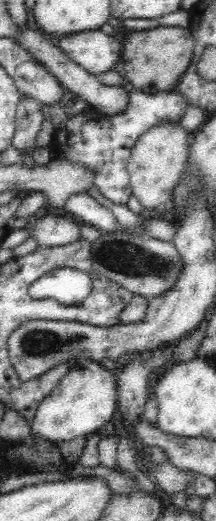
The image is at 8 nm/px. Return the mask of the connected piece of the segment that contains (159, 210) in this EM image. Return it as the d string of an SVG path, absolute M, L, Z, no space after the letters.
M159 121L147 131L143 131L140 139L131 148L127 169L130 175L132 193L139 199L145 212L152 217L168 218L171 209L173 187L177 185L185 161L187 161L188 145L192 132L180 126L178 121Z

